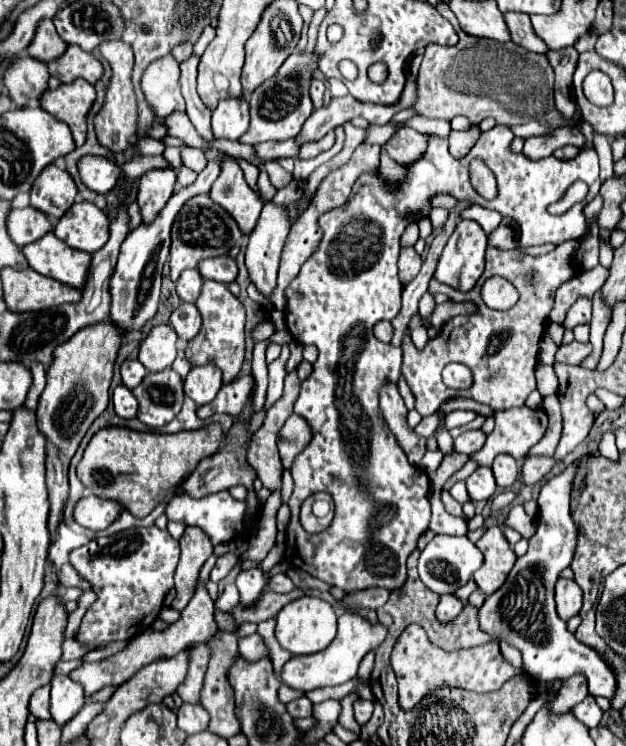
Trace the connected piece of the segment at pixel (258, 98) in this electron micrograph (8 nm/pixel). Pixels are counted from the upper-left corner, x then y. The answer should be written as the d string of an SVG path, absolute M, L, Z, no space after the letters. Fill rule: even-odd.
M298 52L292 54L282 66L280 70L268 78L268 82L264 82L260 88L256 88L252 92L252 110L250 110L250 128L246 130L246 134L242 136L240 142L244 144L260 144L260 142L268 142L268 140L288 140L298 136L298 132L302 130L304 122L308 120L308 116L312 114L312 100L310 100L310 82L312 82L312 74L318 70L318 56L316 52Z

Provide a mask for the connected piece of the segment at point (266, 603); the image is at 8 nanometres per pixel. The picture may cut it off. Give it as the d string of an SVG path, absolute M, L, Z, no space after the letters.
M294 588L292 592L288 594L276 594L272 590L264 590L264 598L260 602L256 602L256 610L244 610L244 606L236 606L232 610L232 616L236 618L236 624L242 624L242 622L262 622L262 620L270 620L270 618L276 618L276 614L282 610L282 606L286 606L288 602L296 600L296 598L302 598L304 596L304 590L300 588Z

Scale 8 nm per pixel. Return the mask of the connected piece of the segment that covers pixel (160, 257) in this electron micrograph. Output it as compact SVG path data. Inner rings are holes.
M208 160L208 166L198 174L198 178L196 178L196 182L192 186L180 188L178 192L172 194L172 198L164 206L164 210L160 210L160 214L156 216L156 222L152 222L152 226L140 224L122 242L118 264L116 264L116 270L114 270L112 278L110 278L112 304L110 304L110 318L108 318L122 334L130 334L134 330L140 330L156 314L158 300L160 300L162 268L164 268L164 262L168 260L172 222L174 222L180 206L184 206L186 200L190 200L196 194L210 192L214 180L220 176L220 170L222 170L220 160Z

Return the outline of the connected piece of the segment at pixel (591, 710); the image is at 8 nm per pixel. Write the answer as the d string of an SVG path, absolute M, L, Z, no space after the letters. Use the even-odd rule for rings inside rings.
M594 696L584 698L584 702L580 702L576 708L572 708L572 712L576 714L576 718L578 718L580 722L584 722L584 724L590 726L590 728L598 726L600 720L602 720L602 710L600 710L600 706L596 704Z

